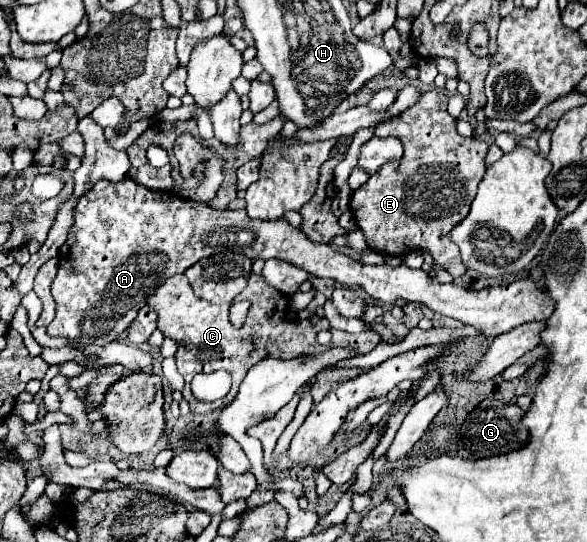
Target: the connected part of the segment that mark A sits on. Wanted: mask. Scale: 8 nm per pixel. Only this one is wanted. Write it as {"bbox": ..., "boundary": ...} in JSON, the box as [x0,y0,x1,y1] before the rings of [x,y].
{"bbox":[47,178,553,346],"boundary":[[[123,178],[121,182],[101,180],[91,190],[87,190],[79,200],[77,208],[73,208],[73,226],[67,234],[65,246],[59,250],[59,272],[51,284],[51,294],[57,304],[57,316],[47,326],[49,336],[67,338],[71,344],[77,346],[105,346],[117,340],[125,328],[135,320],[141,306],[147,304],[149,294],[161,286],[161,282],[169,280],[173,274],[185,272],[189,266],[199,262],[201,258],[209,258],[211,254],[219,254],[225,250],[233,250],[237,254],[245,254],[251,260],[261,258],[279,258],[291,262],[315,276],[331,278],[339,284],[357,284],[363,286],[365,292],[385,304],[393,304],[397,298],[407,302],[421,302],[427,304],[431,310],[461,320],[479,328],[487,338],[495,338],[513,330],[519,324],[543,320],[553,312],[553,302],[545,294],[543,288],[537,288],[531,280],[515,280],[507,286],[497,286],[491,290],[467,290],[457,284],[439,284],[435,276],[409,268],[405,264],[391,268],[387,264],[381,266],[365,266],[341,252],[337,252],[329,244],[315,244],[301,234],[301,230],[293,228],[287,220],[279,218],[275,222],[257,222],[249,220],[245,210],[215,210],[203,202],[179,198],[175,192],[157,192],[149,190],[131,178]]]}

